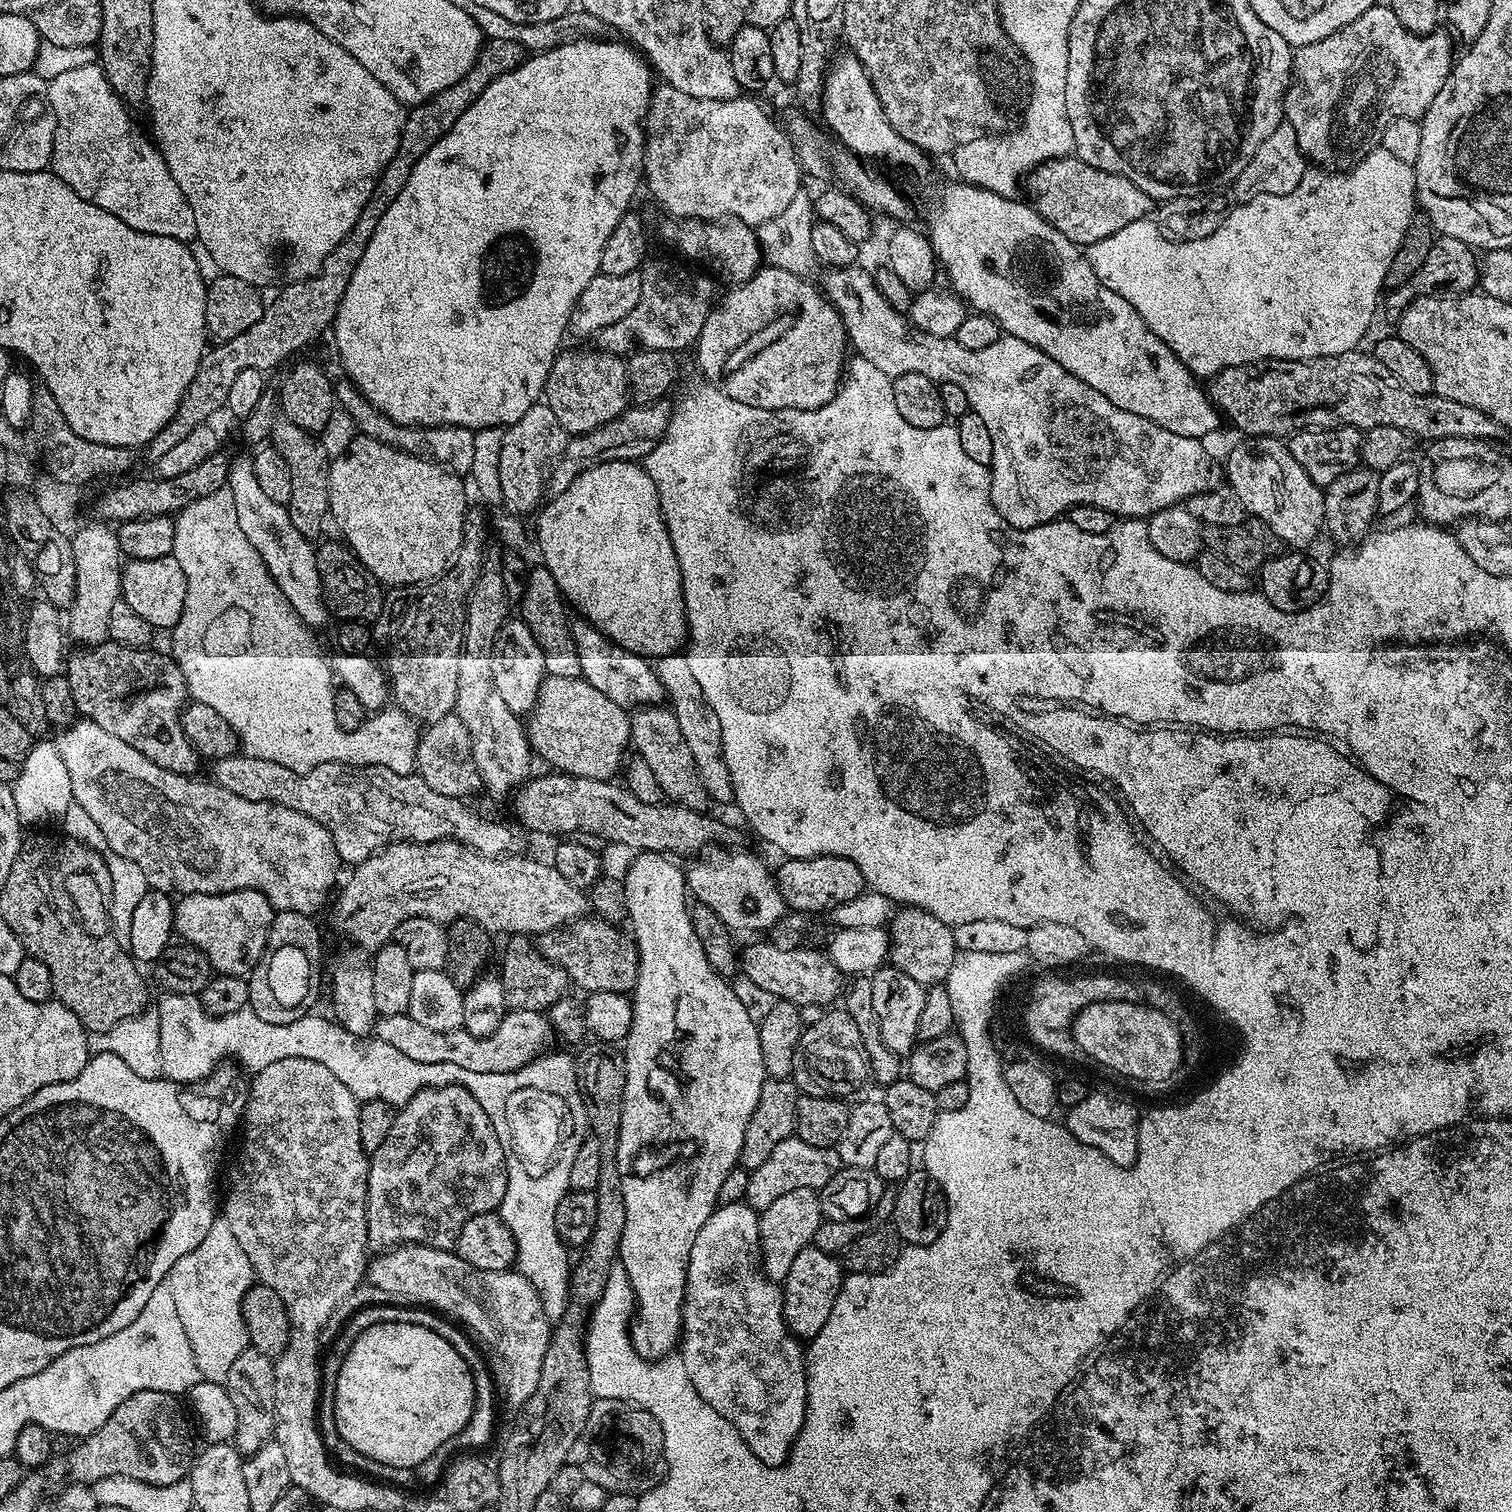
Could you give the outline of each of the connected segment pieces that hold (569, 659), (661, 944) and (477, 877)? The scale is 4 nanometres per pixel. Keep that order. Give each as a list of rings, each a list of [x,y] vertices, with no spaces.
[[[529,567],[526,578],[526,594],[522,594],[518,608],[520,608],[519,619],[523,620],[526,626],[530,626],[530,634],[534,634],[534,642],[538,642],[538,646],[542,650],[547,675],[558,678],[580,676],[578,650],[574,647],[570,615],[568,616],[570,608],[564,597],[560,595],[558,582],[554,582],[554,574],[550,574],[548,568]]]
[[[640,852],[633,856],[636,857],[633,858],[628,873],[623,873],[622,879],[626,890],[628,920],[630,925],[632,924],[630,932],[636,941],[636,952],[640,955],[640,961],[636,987],[630,993],[634,1018],[630,1026],[630,1034],[622,1048],[626,1066],[626,1086],[616,1161],[622,1178],[622,1198],[626,1198],[626,1230],[622,1230],[618,1260],[624,1265],[626,1274],[630,1278],[630,1286],[636,1295],[634,1319],[630,1325],[632,1346],[643,1360],[655,1362],[664,1359],[665,1356],[673,1355],[682,1339],[690,1246],[694,1246],[694,1238],[698,1238],[698,1230],[702,1230],[706,1218],[710,1218],[712,1211],[718,1207],[718,1190],[722,1190],[722,1181],[725,1180],[726,1174],[730,1174],[730,1170],[737,1167],[742,1150],[742,1138],[746,1138],[746,1126],[750,1122],[750,1114],[754,1114],[754,1106],[758,1106],[758,1094],[762,1094],[766,1073],[762,1062],[762,1042],[758,1042],[758,1023],[746,1014],[746,1009],[734,994],[731,983],[719,976],[713,966],[710,966],[706,951],[694,932],[693,913],[688,910],[689,897],[686,895],[688,881],[685,869],[679,868],[676,865],[679,863],[663,852]]]
[[[435,840],[429,844],[414,844],[411,842],[390,843],[351,869],[352,877],[349,878],[348,885],[344,889],[342,889],[343,887],[339,889],[339,892],[341,892],[340,898],[336,902],[336,924],[358,947],[375,950],[382,947],[383,944],[389,943],[396,933],[400,931],[402,922],[406,922],[410,918],[430,918],[445,926],[451,924],[454,920],[477,920],[490,934],[504,932],[503,934],[535,937],[541,932],[549,932],[555,928],[560,928],[564,924],[569,924],[572,920],[579,920],[589,911],[590,900],[586,895],[585,889],[571,885],[570,882],[562,878],[562,875],[559,874],[558,870],[551,863],[546,862],[546,864],[543,864],[540,860],[531,860],[528,856],[520,855],[483,856],[480,852],[475,852],[472,848],[459,844],[456,840]]]

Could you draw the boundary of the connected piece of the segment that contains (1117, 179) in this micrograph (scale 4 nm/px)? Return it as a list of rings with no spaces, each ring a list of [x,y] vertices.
[[[1074,154],[1047,160],[1028,173],[1026,180],[1032,183],[1027,199],[1036,213],[1050,222],[1054,230],[1066,234],[1070,242],[1081,246],[1098,242],[1110,234],[1118,234],[1122,226],[1145,219],[1154,207],[1152,197],[1134,186],[1130,178],[1122,178],[1117,172],[1098,170],[1098,166],[1082,162]]]

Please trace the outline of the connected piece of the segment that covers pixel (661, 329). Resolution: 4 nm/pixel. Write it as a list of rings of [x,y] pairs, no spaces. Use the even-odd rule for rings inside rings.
[[[651,260],[639,269],[642,295],[634,310],[630,310],[626,318],[614,322],[614,326],[606,326],[606,330],[596,333],[594,344],[599,351],[613,352],[621,358],[641,348],[680,354],[683,348],[691,349],[702,334],[702,326],[706,326],[706,318],[714,307],[713,277],[703,271],[691,272],[668,260]]]

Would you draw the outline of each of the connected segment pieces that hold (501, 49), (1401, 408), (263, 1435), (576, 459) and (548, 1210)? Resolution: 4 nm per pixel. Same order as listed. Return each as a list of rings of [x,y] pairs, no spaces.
[[[487,39],[481,45],[478,58],[474,66],[470,68],[466,75],[454,86],[448,86],[436,96],[432,96],[424,104],[415,105],[406,115],[403,124],[402,134],[399,138],[398,150],[394,158],[384,167],[383,174],[380,175],[379,182],[375,184],[372,197],[362,206],[362,214],[358,214],[358,222],[326,254],[326,262],[312,276],[304,280],[293,280],[285,283],[285,288],[277,294],[273,300],[265,307],[262,318],[250,326],[250,330],[242,330],[238,338],[219,341],[216,348],[209,347],[204,353],[198,366],[198,374],[194,374],[194,382],[186,390],[174,418],[153,438],[152,443],[147,445],[146,452],[149,452],[153,461],[162,458],[177,444],[190,434],[199,424],[209,423],[219,408],[223,409],[228,402],[230,386],[242,370],[258,370],[265,374],[271,373],[271,368],[276,368],[287,356],[292,356],[295,352],[303,350],[307,344],[312,344],[320,335],[327,333],[332,325],[336,323],[338,306],[342,302],[342,294],[346,294],[346,286],[350,282],[350,277],[358,267],[358,262],[362,258],[362,253],[366,251],[370,238],[374,238],[374,229],[378,226],[379,219],[386,214],[386,209],[398,198],[399,191],[402,190],[410,176],[411,170],[422,158],[426,150],[440,138],[444,137],[458,118],[469,109],[478,94],[496,77],[502,73],[508,73],[525,60],[524,48],[518,46],[516,42],[506,39]]]
[[[1353,350],[1319,356],[1309,360],[1262,360],[1259,364],[1243,364],[1230,366],[1207,381],[1206,391],[1221,417],[1228,420],[1245,437],[1278,436],[1291,437],[1293,432],[1315,430],[1318,428],[1359,428],[1367,430],[1374,426],[1394,426],[1407,432],[1417,441],[1431,442],[1446,438],[1470,438],[1471,440],[1487,440],[1500,442],[1506,436],[1506,429],[1494,418],[1482,414],[1482,410],[1474,410],[1474,406],[1462,406],[1462,402],[1454,402],[1450,398],[1442,398],[1435,394],[1413,394],[1378,362],[1375,355],[1364,353],[1364,350]]]
[[[250,1346],[242,1350],[230,1367],[226,1387],[237,1415],[234,1445],[244,1458],[253,1456],[262,1445],[273,1439],[275,1430],[275,1366],[273,1357]]]
[[[657,402],[629,406],[618,418],[614,418],[594,430],[583,432],[580,436],[571,437],[565,447],[565,452],[558,459],[558,464],[554,466],[553,473],[547,480],[547,495],[554,497],[562,494],[562,490],[566,490],[566,486],[570,486],[570,482],[574,482],[574,478],[578,478],[578,474],[582,474],[602,462],[643,461],[644,457],[650,454],[650,450],[654,450],[654,446],[664,436],[668,420],[672,416],[672,408],[666,405],[667,403]]]
[[[161,991],[160,997],[155,997],[154,1008],[156,1004],[156,1012],[153,1010],[145,1010],[139,1012],[136,1016],[130,1017],[128,1020],[115,1024],[110,1030],[105,1032],[93,1032],[88,1038],[88,1051],[92,1056],[100,1056],[103,1052],[106,1054],[114,1054],[118,1058],[122,1058],[122,1062],[126,1062],[126,1066],[130,1066],[130,1070],[134,1070],[134,1074],[138,1074],[138,1078],[150,1078],[158,1080],[165,1076],[176,1084],[185,1086],[195,1085],[195,1080],[200,1080],[203,1076],[211,1077],[217,1071],[218,1066],[227,1056],[233,1056],[236,1060],[241,1060],[246,1067],[251,1070],[259,1070],[270,1066],[270,1062],[278,1062],[282,1058],[310,1058],[310,1062],[322,1062],[322,1066],[326,1066],[326,1070],[330,1070],[330,1074],[334,1074],[334,1078],[338,1078],[338,1082],[342,1082],[342,1086],[346,1086],[346,1090],[350,1090],[350,1094],[354,1094],[357,1100],[363,1102],[366,1100],[381,1100],[393,1106],[402,1106],[410,1098],[414,1098],[414,1094],[423,1088],[437,1088],[438,1086],[446,1086],[447,1084],[460,1084],[466,1090],[470,1090],[470,1094],[474,1094],[474,1098],[478,1098],[478,1106],[482,1106],[482,1110],[486,1110],[486,1114],[490,1118],[490,1122],[494,1126],[494,1130],[498,1134],[498,1142],[504,1151],[504,1161],[506,1162],[506,1170],[508,1171],[508,1181],[506,1182],[506,1194],[502,1198],[498,1214],[506,1222],[506,1226],[510,1226],[512,1237],[516,1243],[516,1262],[515,1267],[521,1276],[526,1277],[534,1286],[534,1290],[539,1294],[540,1301],[544,1307],[544,1313],[548,1316],[549,1321],[559,1321],[560,1317],[568,1310],[570,1303],[570,1260],[568,1264],[569,1249],[558,1238],[558,1230],[554,1226],[554,1210],[558,1210],[558,1202],[562,1202],[562,1198],[570,1191],[568,1183],[570,1182],[570,1165],[574,1162],[574,1154],[578,1154],[578,1146],[582,1146],[586,1133],[589,1131],[588,1115],[584,1109],[584,1093],[580,1091],[580,1078],[578,1075],[577,1061],[572,1061],[564,1052],[554,1052],[537,1057],[536,1060],[529,1064],[524,1064],[518,1070],[507,1072],[506,1074],[478,1074],[474,1070],[466,1070],[462,1066],[454,1066],[454,1062],[414,1062],[414,1058],[406,1058],[406,1054],[401,1054],[398,1050],[394,1050],[394,1046],[384,1044],[382,1041],[372,1038],[367,1042],[361,1042],[357,1037],[351,1036],[335,1019],[327,1020],[324,1016],[316,1016],[317,1014],[309,1014],[298,1018],[289,1024],[275,1024],[274,1022],[262,1022],[262,1018],[258,1018],[258,1014],[254,1014],[249,1007],[238,1010],[234,1014],[226,1014],[225,1016],[212,1016],[200,1004],[199,995],[191,996],[190,994],[178,994],[177,992]]]

